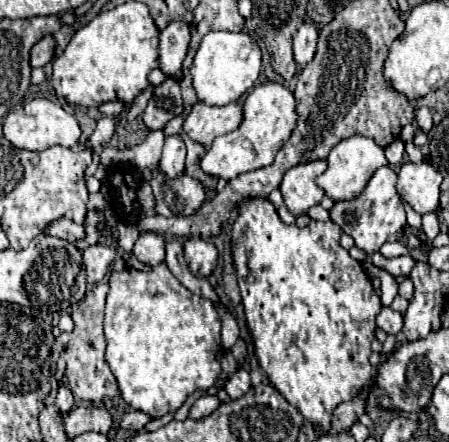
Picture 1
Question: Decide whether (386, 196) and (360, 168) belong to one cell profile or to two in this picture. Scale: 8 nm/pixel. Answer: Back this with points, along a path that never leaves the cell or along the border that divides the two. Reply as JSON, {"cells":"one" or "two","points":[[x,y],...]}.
{"cells":"two","points":[[335,202],[349,201],[354,197],[358,197],[366,188],[366,185],[368,185],[372,175],[380,167],[388,164]]}

